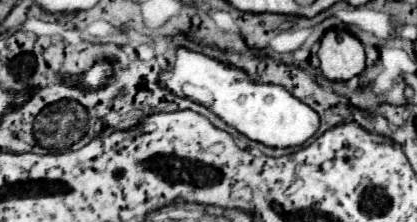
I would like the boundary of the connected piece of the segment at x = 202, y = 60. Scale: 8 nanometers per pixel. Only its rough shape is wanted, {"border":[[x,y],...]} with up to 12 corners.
{"border":[[185,48],[159,82],[247,138],[301,146],[319,114]]}

